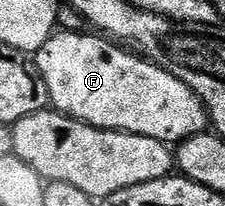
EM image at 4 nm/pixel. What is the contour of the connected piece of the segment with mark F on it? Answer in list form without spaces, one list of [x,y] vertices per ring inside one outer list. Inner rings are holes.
[[[59,31],[47,40],[45,47],[36,51],[33,60],[41,71],[41,79],[45,79],[50,104],[58,112],[66,113],[67,116],[83,121],[86,125],[92,125],[98,129],[112,129],[118,133],[145,135],[149,139],[168,143],[186,141],[188,137],[196,137],[208,128],[207,109],[202,99],[188,85],[181,83],[181,79],[169,75],[169,71],[154,65],[152,61],[134,52],[131,54],[126,51],[131,52],[103,35]]]

